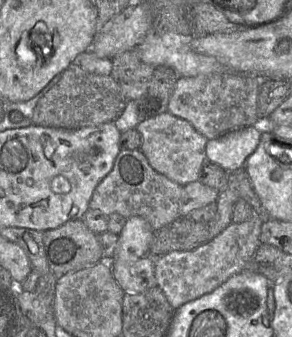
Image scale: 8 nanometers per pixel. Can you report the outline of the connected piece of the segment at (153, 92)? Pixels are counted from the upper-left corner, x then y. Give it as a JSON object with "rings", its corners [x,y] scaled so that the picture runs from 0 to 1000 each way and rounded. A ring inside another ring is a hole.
{"rings":[[[572,196],[531,199],[503,273],[476,297],[459,297],[493,353],[572,329],[610,231],[606,217]]]}

